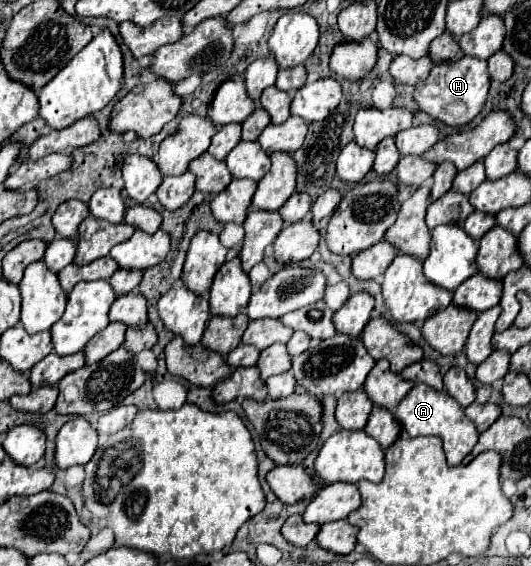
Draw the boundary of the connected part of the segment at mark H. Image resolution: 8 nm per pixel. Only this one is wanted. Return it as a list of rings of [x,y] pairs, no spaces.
[[[463,57],[453,63],[439,63],[429,73],[427,81],[415,89],[415,101],[423,111],[427,111],[435,121],[461,127],[469,123],[483,107],[489,91],[489,71],[487,61],[475,59],[475,57]]]

